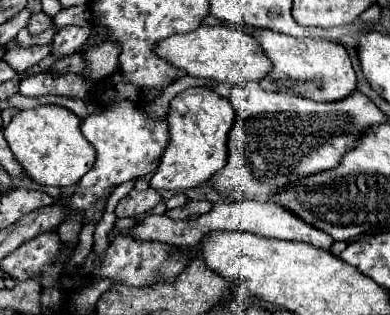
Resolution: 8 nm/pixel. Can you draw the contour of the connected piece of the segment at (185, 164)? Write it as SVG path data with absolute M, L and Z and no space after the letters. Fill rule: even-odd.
M193 86L179 92L167 114L169 142L161 156L149 186L155 190L189 190L207 182L217 170L225 166L227 160L227 136L235 124L235 112L229 98L217 94L209 86Z

